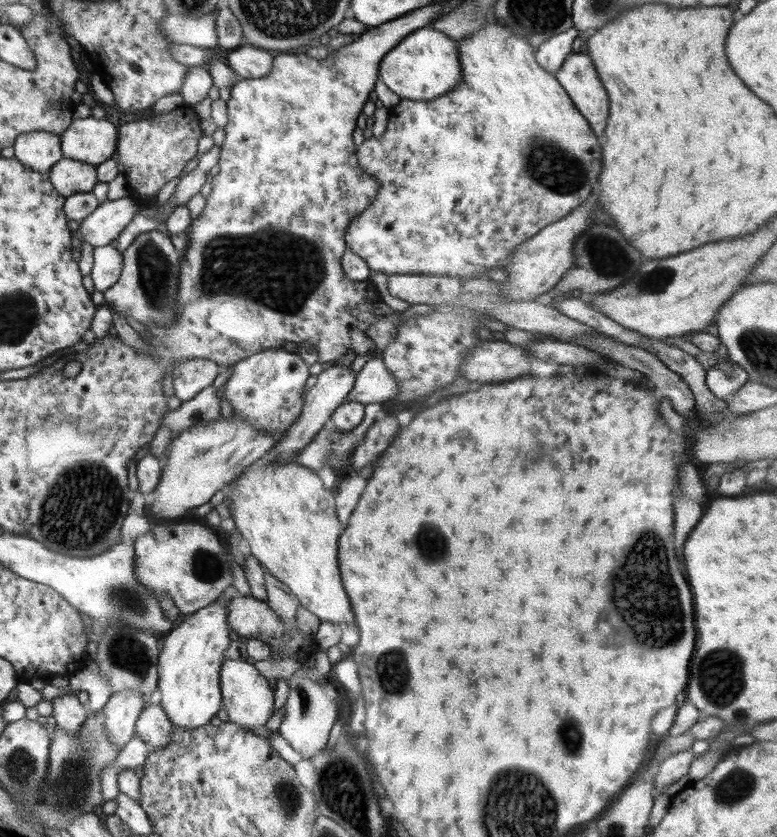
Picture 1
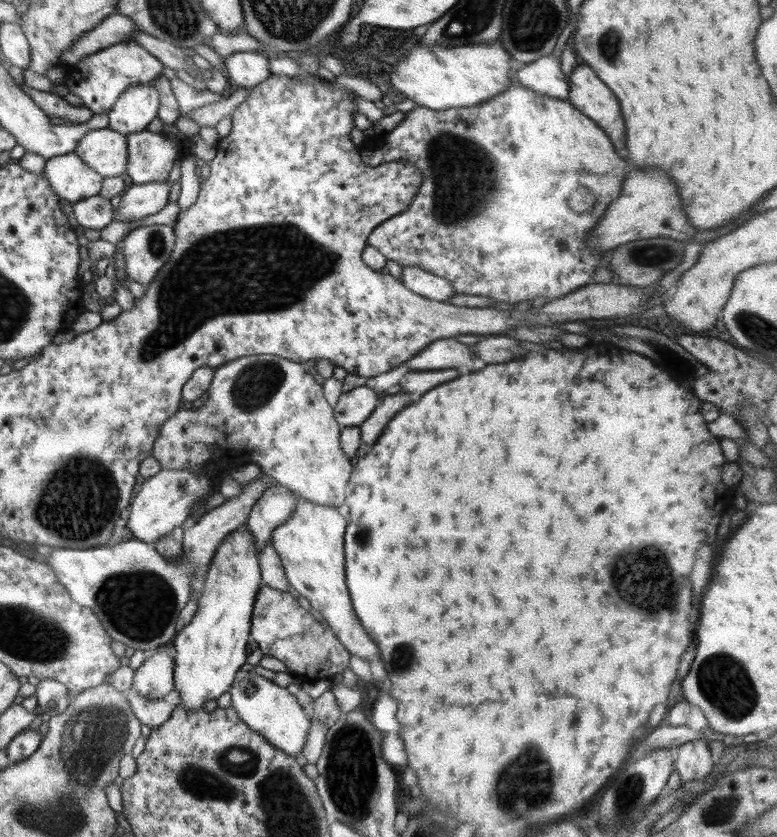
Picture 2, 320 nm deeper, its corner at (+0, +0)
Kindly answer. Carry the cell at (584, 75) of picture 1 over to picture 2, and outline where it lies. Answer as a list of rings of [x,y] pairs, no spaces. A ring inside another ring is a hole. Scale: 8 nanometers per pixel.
[[[586,63],[577,65],[569,76],[568,100],[608,136],[614,150],[626,150],[626,128],[616,96],[602,84]]]

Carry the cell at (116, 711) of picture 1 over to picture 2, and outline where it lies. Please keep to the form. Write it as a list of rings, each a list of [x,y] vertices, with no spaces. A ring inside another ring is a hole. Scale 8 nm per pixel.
[[[160,646],[155,650],[154,655],[146,658],[145,662],[134,672],[134,683],[132,688],[134,692],[138,692],[140,696],[149,699],[163,699],[170,692],[174,691],[174,660],[168,656],[164,646]]]

